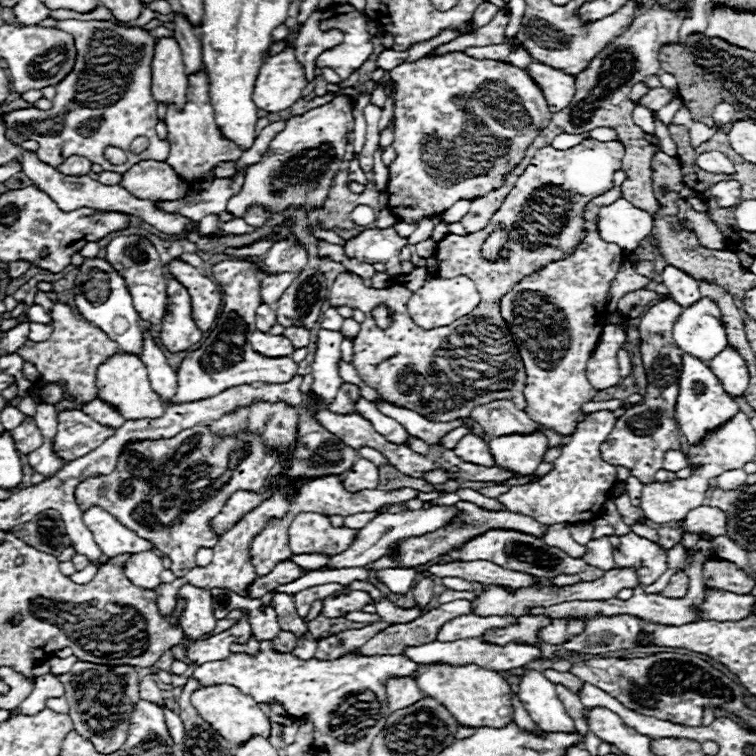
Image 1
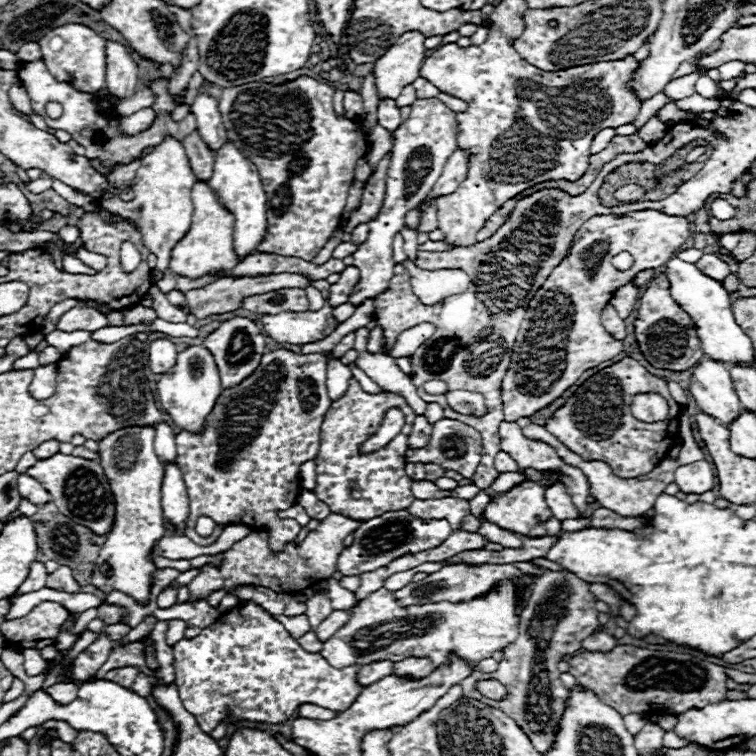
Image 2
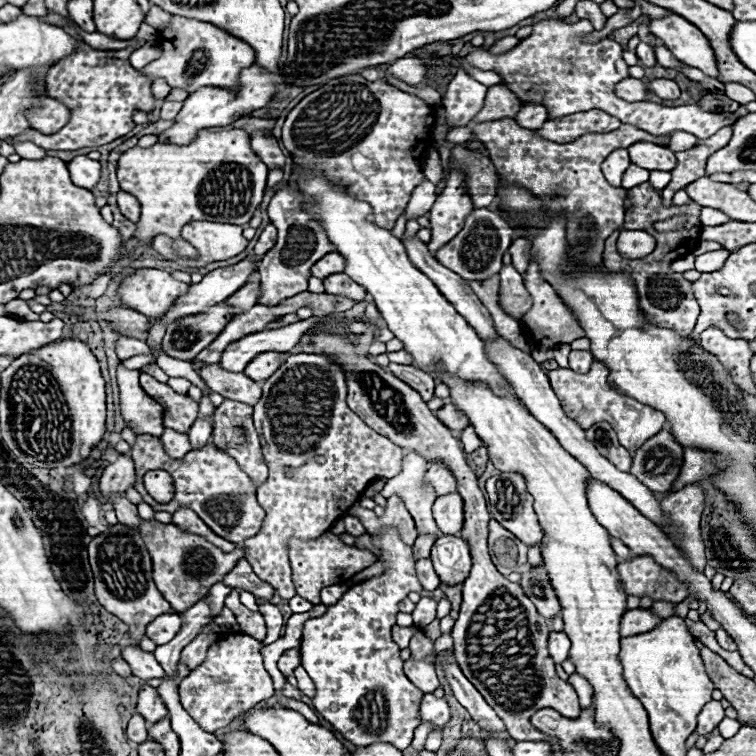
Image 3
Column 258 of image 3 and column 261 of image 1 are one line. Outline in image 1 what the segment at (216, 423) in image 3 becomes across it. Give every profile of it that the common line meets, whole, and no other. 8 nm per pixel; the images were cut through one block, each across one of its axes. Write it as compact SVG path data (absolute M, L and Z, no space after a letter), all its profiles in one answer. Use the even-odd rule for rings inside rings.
M202 424L190 430L182 430L180 434L176 434L176 438L170 440L132 442L130 446L126 446L112 474L88 478L78 484L76 502L82 512L90 506L100 506L124 526L128 526L132 532L140 534L140 538L148 538L160 552L164 552L172 560L174 566L170 570L178 578L196 568L194 558L198 548L212 548L220 540L208 528L208 522L222 510L230 494L236 490L260 490L274 464L276 458L270 456L258 434L242 432L234 438L220 438L210 434L208 426Z

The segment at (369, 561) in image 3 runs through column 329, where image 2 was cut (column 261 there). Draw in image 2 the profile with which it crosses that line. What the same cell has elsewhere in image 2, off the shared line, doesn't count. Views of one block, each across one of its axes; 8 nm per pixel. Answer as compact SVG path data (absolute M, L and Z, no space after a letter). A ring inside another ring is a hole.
M332 512L328 518L320 522L316 530L308 532L302 546L288 544L288 548L282 554L274 554L268 548L266 532L252 532L244 540L236 542L230 550L226 550L218 566L206 564L200 568L198 576L188 584L188 590L190 590L188 602L202 600L216 590L232 592L236 590L236 586L268 586L270 590L280 590L280 594L286 594L286 592L290 594L290 592L300 592L304 588L310 588L318 580L332 576L336 572L336 558L344 550L342 540L354 530L358 530L362 524L364 522L360 520Z

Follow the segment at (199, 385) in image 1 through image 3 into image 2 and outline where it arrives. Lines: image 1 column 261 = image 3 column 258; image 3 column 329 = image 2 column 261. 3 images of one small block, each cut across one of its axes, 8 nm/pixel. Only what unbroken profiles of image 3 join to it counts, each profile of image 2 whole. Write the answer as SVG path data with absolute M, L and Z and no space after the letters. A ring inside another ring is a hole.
M300 76L298 80L280 86L270 86L266 82L250 82L242 86L224 88L218 106L228 132L228 140L258 166L268 198L268 230L254 252L292 256L310 262L312 258L316 258L320 248L338 228L348 188L354 180L356 160L366 154L368 144L360 122L336 118L332 108L332 96L332 86L308 76Z

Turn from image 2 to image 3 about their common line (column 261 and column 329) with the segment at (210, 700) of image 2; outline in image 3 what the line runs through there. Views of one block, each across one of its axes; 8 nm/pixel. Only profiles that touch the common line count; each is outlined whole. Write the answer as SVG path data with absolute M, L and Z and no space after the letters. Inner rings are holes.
M386 528L372 540L382 548L380 560L388 564L388 570L380 578L352 586L324 616L310 618L304 624L300 654L304 670L316 684L314 708L346 740L356 746L388 742L406 750L420 724L418 708L424 692L406 678L390 628L396 624L398 602L422 586L414 572L412 548L400 540L396 530Z

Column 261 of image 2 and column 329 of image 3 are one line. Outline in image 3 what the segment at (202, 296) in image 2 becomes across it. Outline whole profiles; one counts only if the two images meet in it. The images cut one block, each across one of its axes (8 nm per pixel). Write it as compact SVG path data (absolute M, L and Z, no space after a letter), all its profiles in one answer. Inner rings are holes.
M332 274L324 278L324 288L326 288L326 294L340 294L340 296L352 298L354 302L360 302L366 296L366 290L356 282L352 282L346 274Z

